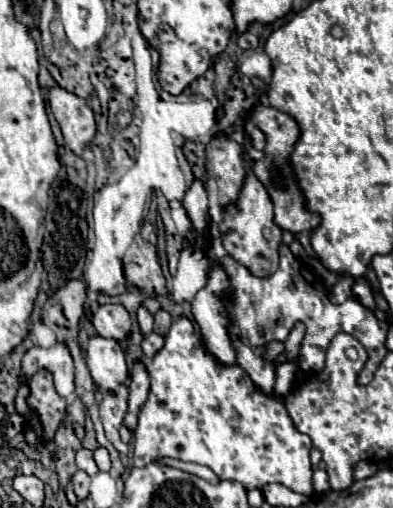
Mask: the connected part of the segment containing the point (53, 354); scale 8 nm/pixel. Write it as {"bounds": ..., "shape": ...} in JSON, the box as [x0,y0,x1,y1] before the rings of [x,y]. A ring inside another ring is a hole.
{"bounds":[22,345,74,397],"shape":[[[54,345],[50,349],[28,349],[22,357],[22,373],[32,377],[38,369],[48,369],[54,375],[58,395],[68,397],[74,393],[74,363],[66,345]]]}

